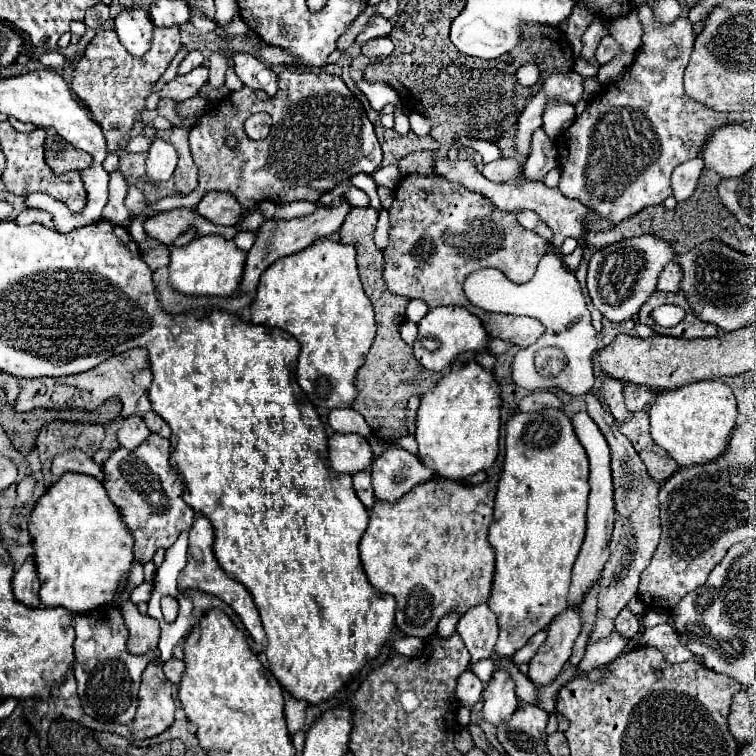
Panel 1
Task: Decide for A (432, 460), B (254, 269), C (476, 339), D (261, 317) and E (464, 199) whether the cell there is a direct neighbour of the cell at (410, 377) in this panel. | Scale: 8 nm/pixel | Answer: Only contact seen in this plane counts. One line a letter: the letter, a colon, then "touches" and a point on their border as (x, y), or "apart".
A: touches (433, 385)
B: touches (345, 217)
C: touches (420, 363)
D: touches (373, 315)
E: touches (385, 281)

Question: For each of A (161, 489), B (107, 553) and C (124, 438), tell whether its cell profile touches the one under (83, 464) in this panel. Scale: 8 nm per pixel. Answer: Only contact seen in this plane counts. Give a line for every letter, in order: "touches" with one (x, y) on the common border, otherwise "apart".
A: touches (103, 472)
B: touches (80, 473)
C: apart

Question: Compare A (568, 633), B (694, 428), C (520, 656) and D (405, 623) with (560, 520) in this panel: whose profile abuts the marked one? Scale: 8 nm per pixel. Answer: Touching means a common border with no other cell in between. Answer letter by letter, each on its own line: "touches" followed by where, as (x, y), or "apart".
A: touches (555, 617)
B: apart
C: touches (528, 640)
D: touches (487, 539)

